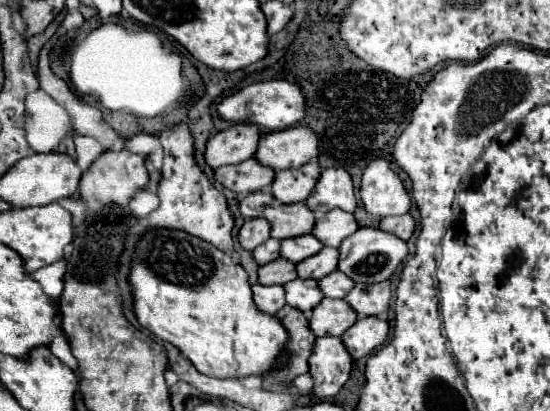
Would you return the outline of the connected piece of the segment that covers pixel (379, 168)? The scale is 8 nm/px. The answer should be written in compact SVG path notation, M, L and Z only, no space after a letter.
M374 159L364 169L364 175L362 175L362 181L360 181L360 199L362 199L364 209L370 215L376 215L376 217L404 215L404 213L410 211L408 191L404 189L404 183L400 181L400 177L390 169L390 163L386 159Z

